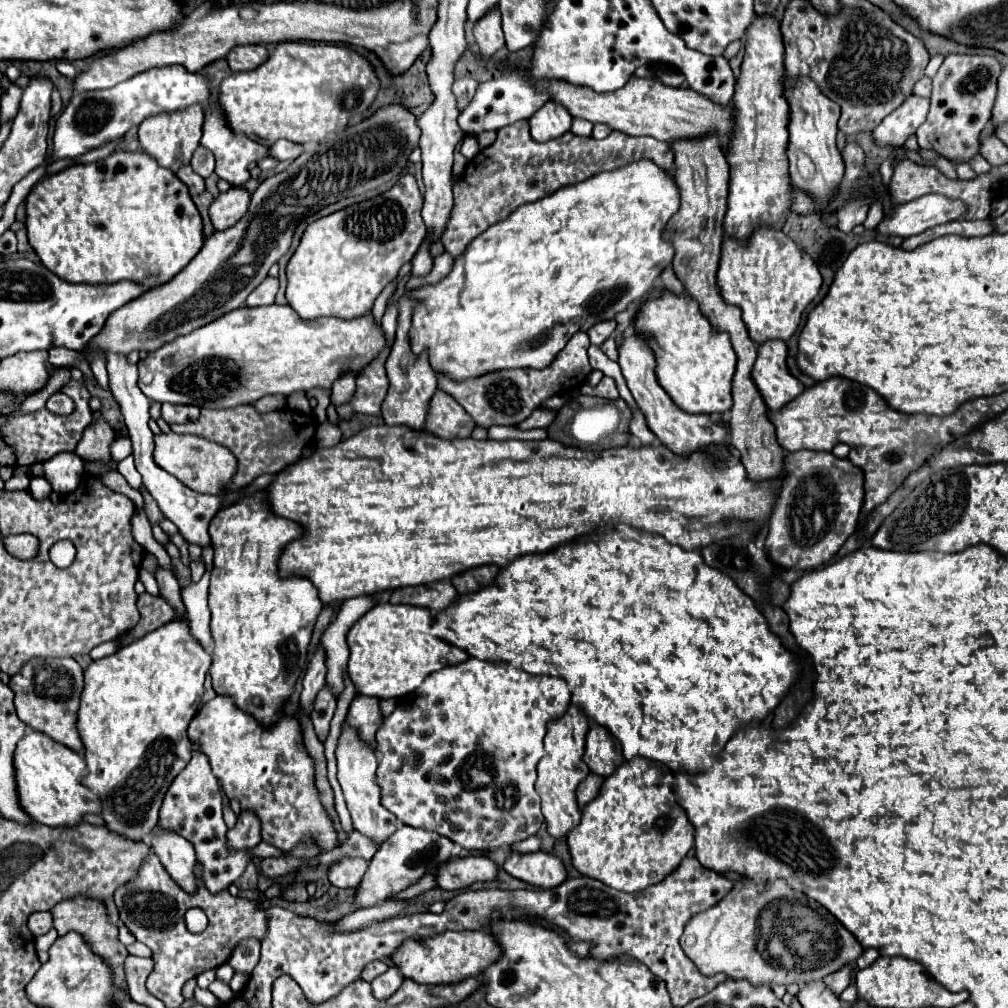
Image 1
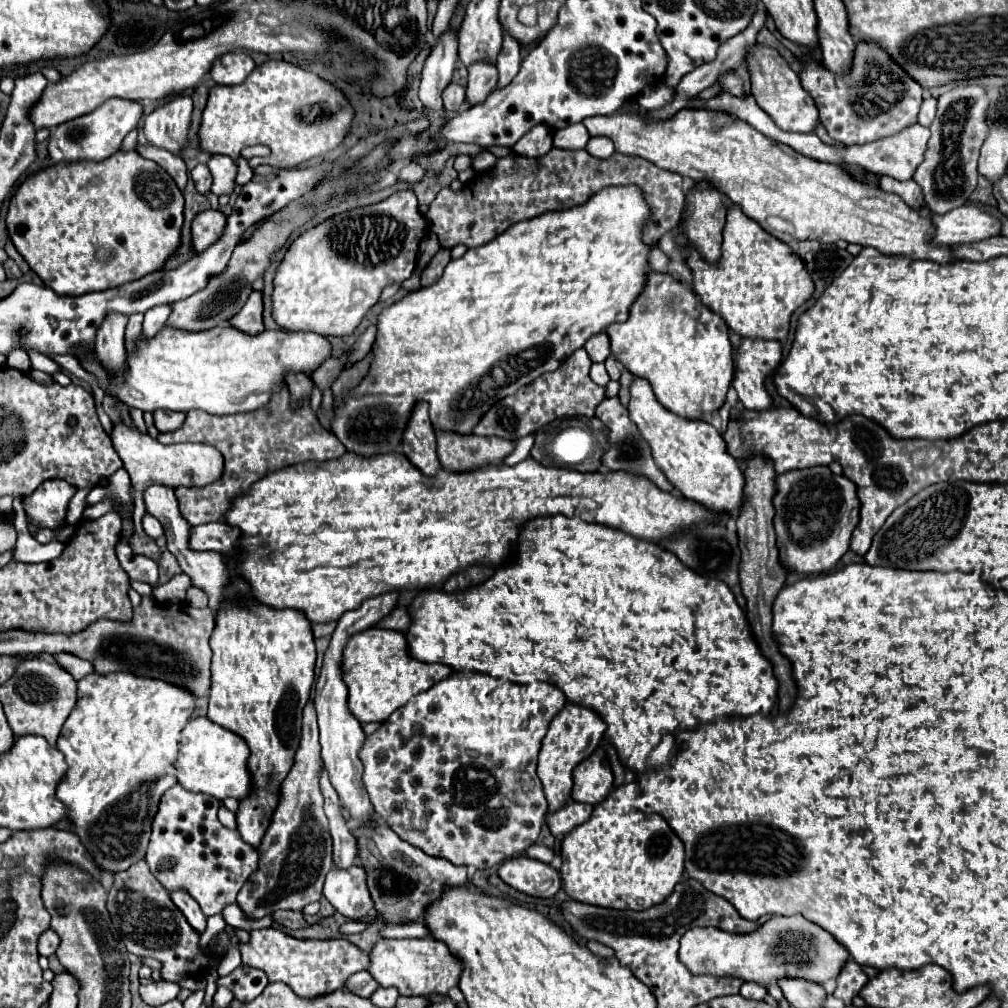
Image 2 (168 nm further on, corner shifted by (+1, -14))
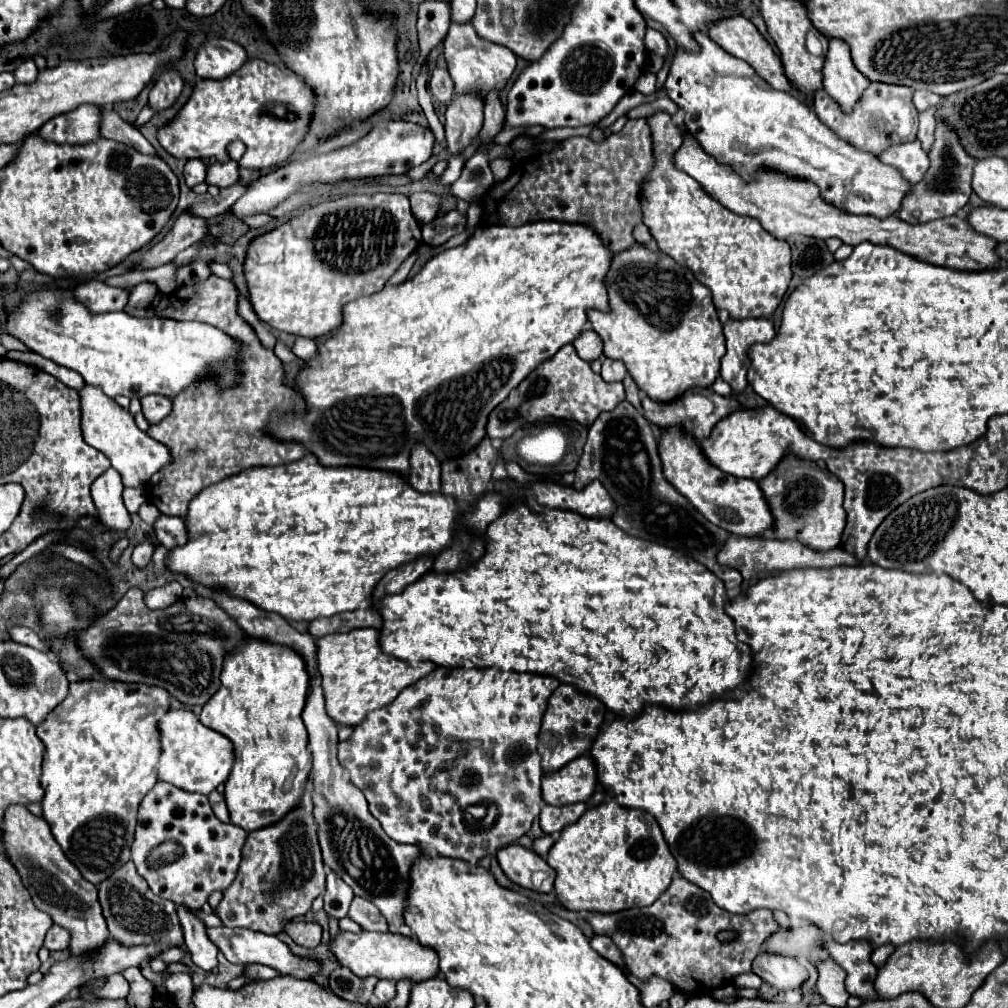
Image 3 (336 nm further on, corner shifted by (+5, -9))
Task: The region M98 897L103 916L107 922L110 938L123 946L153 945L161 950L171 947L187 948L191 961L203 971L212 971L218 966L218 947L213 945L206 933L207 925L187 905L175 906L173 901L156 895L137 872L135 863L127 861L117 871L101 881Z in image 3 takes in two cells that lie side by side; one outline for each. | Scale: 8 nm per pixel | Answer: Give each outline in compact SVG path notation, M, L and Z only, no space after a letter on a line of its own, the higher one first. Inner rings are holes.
M127 861L117 871L101 881L98 897L107 922L110 938L123 946L153 945L161 950L184 946L184 934L175 903L156 895L137 872L135 863Z
M187 905L176 906L184 934L184 948L187 948L191 961L203 971L212 971L218 966L218 947L213 945L206 933L207 925Z

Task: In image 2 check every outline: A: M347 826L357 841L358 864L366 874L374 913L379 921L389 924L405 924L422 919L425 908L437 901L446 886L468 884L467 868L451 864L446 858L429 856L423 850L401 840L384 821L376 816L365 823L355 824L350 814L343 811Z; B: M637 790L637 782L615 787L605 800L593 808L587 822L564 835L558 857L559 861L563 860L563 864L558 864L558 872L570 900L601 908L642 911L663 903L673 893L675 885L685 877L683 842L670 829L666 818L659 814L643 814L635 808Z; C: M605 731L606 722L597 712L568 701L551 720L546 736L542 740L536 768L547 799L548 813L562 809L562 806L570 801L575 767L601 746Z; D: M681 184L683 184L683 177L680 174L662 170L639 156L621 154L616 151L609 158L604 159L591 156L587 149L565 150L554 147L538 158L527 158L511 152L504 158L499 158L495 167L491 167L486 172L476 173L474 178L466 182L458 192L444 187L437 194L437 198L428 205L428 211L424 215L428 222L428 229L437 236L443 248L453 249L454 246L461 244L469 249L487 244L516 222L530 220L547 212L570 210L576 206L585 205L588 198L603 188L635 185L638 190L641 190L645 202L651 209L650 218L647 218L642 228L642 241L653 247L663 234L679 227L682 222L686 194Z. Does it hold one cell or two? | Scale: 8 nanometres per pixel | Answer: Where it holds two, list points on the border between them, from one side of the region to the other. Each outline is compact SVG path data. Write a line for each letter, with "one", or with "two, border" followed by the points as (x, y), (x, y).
A: one
B: one
C: one
D: one

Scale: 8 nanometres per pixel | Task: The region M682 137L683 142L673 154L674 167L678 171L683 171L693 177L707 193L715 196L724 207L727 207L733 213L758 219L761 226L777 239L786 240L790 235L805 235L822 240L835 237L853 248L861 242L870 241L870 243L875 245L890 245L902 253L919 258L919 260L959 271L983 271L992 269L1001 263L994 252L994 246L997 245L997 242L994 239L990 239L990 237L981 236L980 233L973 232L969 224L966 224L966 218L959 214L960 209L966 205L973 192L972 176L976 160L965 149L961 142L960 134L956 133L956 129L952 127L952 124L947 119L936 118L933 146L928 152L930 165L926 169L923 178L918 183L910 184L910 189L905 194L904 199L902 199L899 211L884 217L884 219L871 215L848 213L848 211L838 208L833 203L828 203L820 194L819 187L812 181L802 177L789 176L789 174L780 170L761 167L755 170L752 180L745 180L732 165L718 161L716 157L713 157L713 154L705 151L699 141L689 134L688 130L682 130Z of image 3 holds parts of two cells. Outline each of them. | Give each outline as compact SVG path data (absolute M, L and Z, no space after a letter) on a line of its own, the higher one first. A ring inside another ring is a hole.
M936 118L933 146L929 149L929 167L918 183L910 184L908 193L902 199L899 217L911 224L926 223L960 213L973 192L972 176L976 160L961 142L960 134L944 118Z
M682 130L682 137L683 142L673 154L674 167L693 177L707 193L715 196L733 213L758 219L761 226L777 239L786 240L790 235L805 235L822 240L835 237L853 248L861 242L870 241L875 245L890 245L919 260L959 271L983 271L1001 263L994 252L997 242L973 232L961 214L916 224L903 221L898 212L884 219L871 215L854 215L828 203L820 194L819 187L808 179L761 167L755 170L752 180L745 180L732 165L718 161L713 154L705 151L688 130Z

